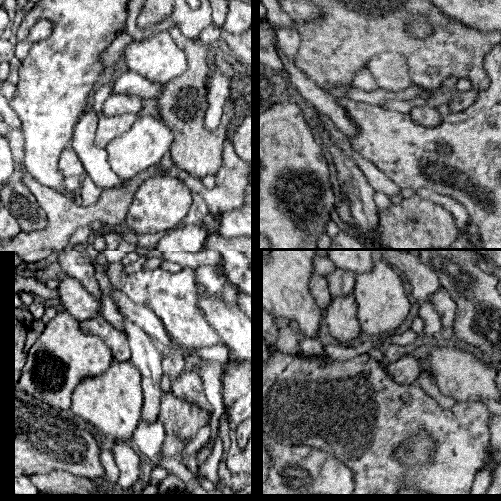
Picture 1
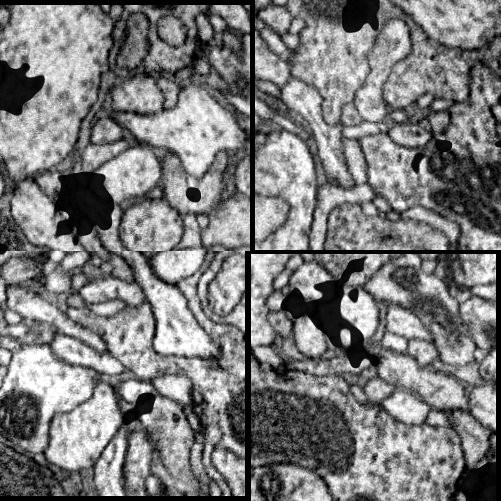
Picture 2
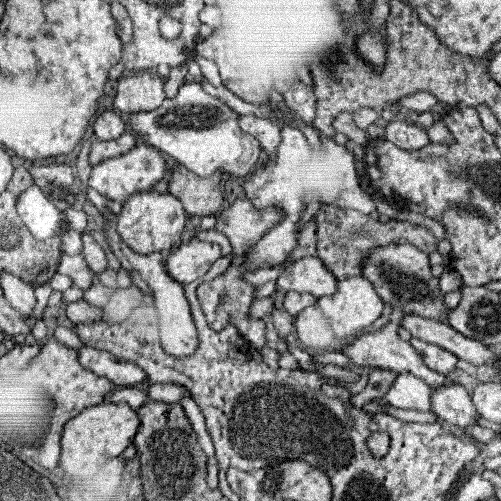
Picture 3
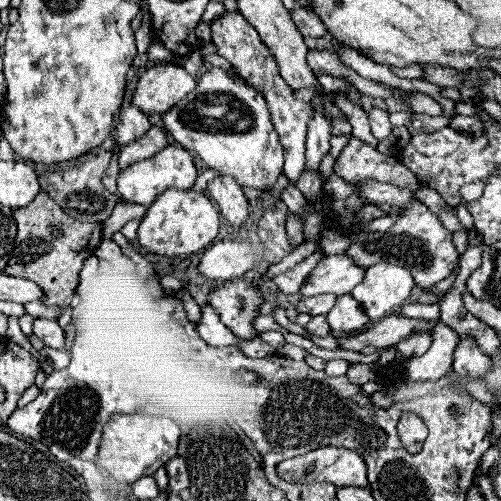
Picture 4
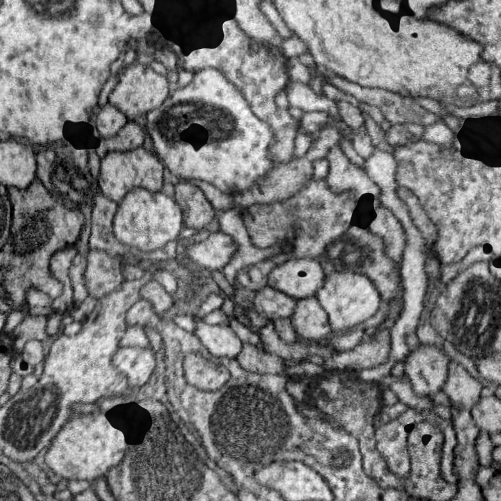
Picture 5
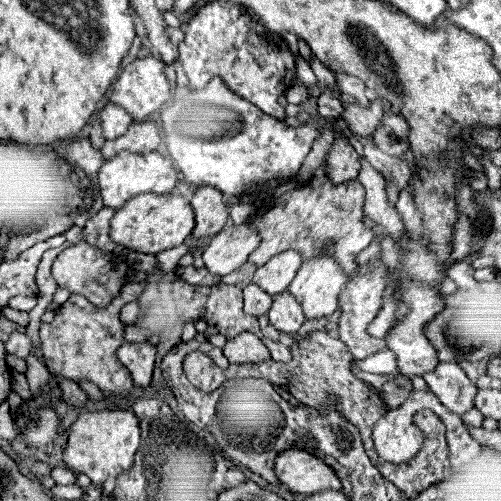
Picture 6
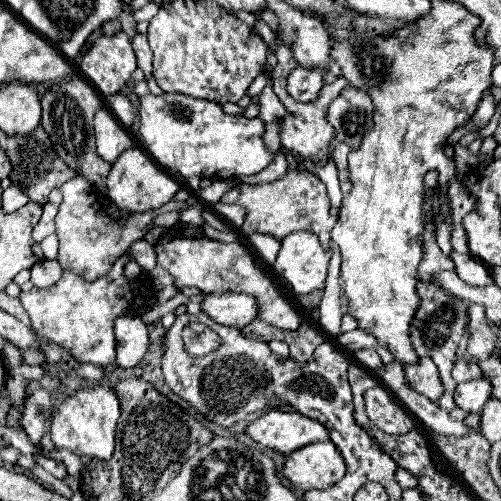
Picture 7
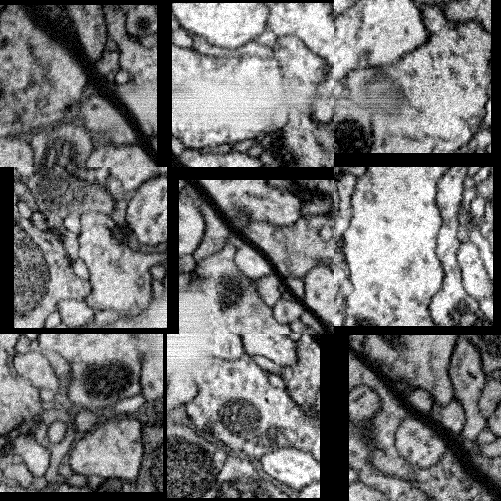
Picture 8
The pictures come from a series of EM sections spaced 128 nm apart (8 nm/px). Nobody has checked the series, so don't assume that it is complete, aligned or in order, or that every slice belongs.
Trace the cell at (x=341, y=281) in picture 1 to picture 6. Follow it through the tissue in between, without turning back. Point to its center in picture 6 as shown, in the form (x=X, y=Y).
(x=255, y=302)

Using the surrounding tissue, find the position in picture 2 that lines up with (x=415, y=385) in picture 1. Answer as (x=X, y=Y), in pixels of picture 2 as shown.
(x=390, y=412)

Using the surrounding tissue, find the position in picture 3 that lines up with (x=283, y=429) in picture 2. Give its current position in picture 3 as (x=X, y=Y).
(x=289, y=426)

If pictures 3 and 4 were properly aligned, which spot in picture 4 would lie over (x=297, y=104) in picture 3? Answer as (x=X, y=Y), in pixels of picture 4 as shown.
(x=310, y=98)

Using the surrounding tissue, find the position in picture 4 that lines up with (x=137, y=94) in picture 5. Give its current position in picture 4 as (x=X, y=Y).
(x=158, y=90)

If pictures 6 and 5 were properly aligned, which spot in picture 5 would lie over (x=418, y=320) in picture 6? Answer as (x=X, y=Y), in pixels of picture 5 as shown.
(x=431, y=322)

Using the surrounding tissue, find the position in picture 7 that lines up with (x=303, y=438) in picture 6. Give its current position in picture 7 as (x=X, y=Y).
(x=289, y=399)

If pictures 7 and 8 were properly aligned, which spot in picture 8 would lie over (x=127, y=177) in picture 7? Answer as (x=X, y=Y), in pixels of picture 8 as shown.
(x=149, y=210)

